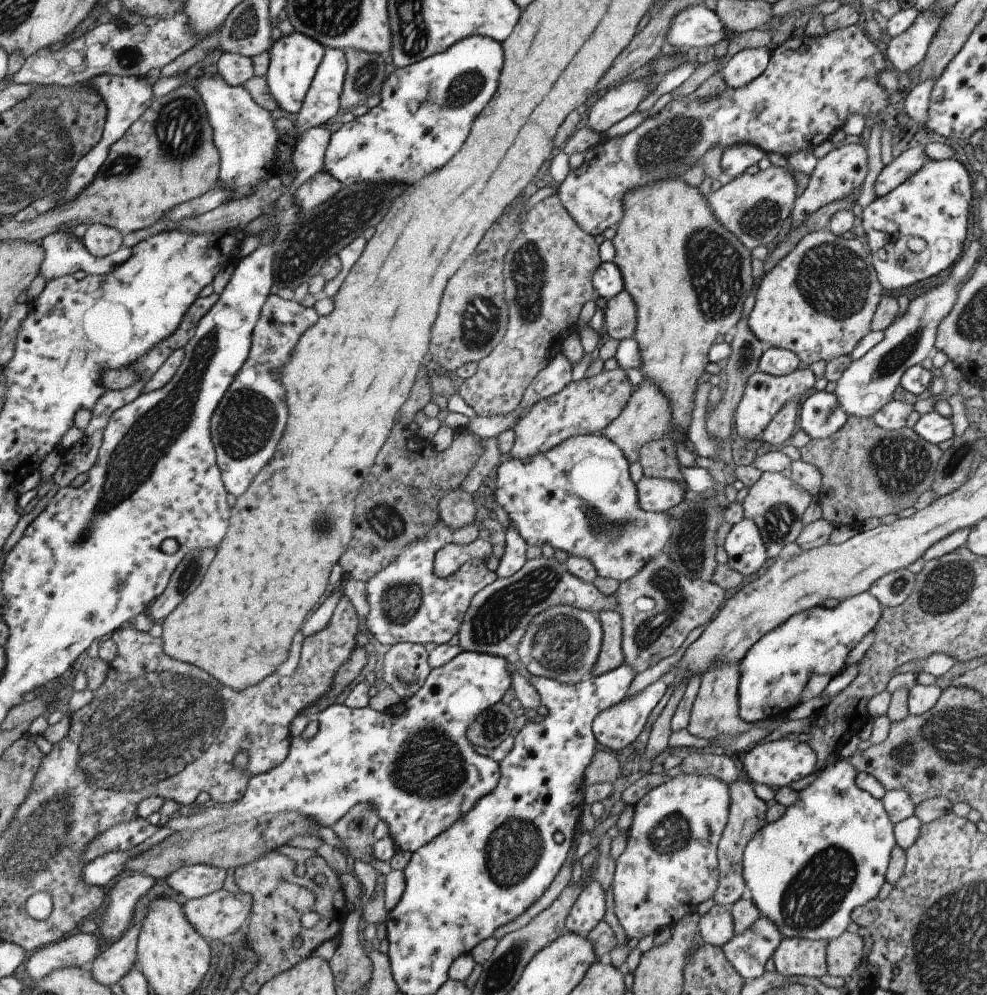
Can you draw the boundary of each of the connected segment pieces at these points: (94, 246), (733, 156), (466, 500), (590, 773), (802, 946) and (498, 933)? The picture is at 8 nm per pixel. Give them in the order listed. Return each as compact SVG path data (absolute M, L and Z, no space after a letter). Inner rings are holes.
M90 223L81 227L80 239L91 256L101 258L121 246L123 235L123 232L115 227Z
M737 143L722 150L720 167L722 179L732 179L739 176L745 168L757 164L763 158L764 152L755 145L749 143Z
M459 488L443 495L438 502L438 518L444 527L457 530L474 520L471 496Z
M595 749L589 764L583 771L582 788L584 790L591 784L615 782L620 775L621 769L615 755L604 749Z
M783 937L772 954L774 970L785 976L820 979L826 974L829 941Z
M579 818L579 822L577 822L573 829L571 844L567 851L567 856L565 857L565 860L563 860L563 864L561 864L561 868L559 868L559 872L555 874L555 878L553 878L551 884L547 886L545 892L543 892L543 894L541 894L541 896L539 896L539 898L535 900L535 902L533 902L533 904L531 904L523 914L520 914L517 918L514 918L493 930L493 934L491 934L493 939L499 941L505 934L517 930L517 928L521 928L521 926L525 926L533 916L536 916L541 912L541 910L547 908L547 906L549 906L549 904L551 904L551 902L553 902L553 900L555 900L555 898L560 894L571 877L573 864L572 858L576 851L576 846L574 846L575 836L581 834L582 831L582 824L580 823Z

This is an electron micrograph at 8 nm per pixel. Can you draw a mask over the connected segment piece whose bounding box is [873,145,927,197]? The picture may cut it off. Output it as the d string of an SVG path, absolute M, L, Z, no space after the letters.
M923 145L909 148L883 167L873 184L875 196L883 196L902 182L905 182L906 178L915 174L918 168L927 161L923 149Z

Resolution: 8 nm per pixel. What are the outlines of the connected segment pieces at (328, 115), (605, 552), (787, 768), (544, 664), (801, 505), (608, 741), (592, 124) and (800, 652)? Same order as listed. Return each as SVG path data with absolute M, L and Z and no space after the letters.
M326 48L297 112L293 135L296 140L305 129L324 127L336 120L345 71L342 49Z
M602 433L579 434L574 437L567 437L565 441L561 441L558 445L546 450L544 453L537 453L533 457L525 457L524 459L510 457L509 460L497 464L493 496L495 502L503 510L503 517L510 519L510 524L518 532L523 542L526 542L527 548L533 548L533 546L543 548L543 544L548 543L553 550L561 550L567 556L587 559L594 566L599 577L615 579L619 582L626 581L641 569L643 565L646 565L647 561L655 558L656 555L664 550L672 531L671 526L673 522L667 511L651 512L639 508L636 484L629 477L627 463L628 460L624 457L620 448Z
M774 740L753 744L744 751L743 770L751 782L765 786L787 787L790 782L798 781L815 772L817 762L815 753L806 742L795 740Z
M555 605L531 619L515 649L514 657L531 675L568 685L591 676L590 670L595 664L601 643L602 628L595 614L569 605Z
M762 472L757 481L748 488L747 495L740 503L742 515L745 519L751 519L757 526L768 558L776 557L783 546L797 538L803 528L801 514L805 512L810 500L809 493L779 472Z
M659 678L631 700L622 699L612 707L599 711L591 730L596 742L609 750L631 744L650 716L651 710L665 692L664 679Z
M646 76L635 82L619 83L613 90L605 92L589 108L585 128L604 137L609 126L635 111L639 102L647 96L650 86L650 79Z
M859 593L842 599L833 608L819 606L791 615L777 628L767 631L743 655L738 664L739 678L736 706L741 720L751 724L757 722L757 720L774 719L791 710L805 683L809 680L809 676L813 676L813 674L835 674L843 666L847 653L879 621L881 609L880 604L869 593Z

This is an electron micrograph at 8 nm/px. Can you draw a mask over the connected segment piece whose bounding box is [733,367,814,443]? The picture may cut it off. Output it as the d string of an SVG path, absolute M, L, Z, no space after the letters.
M797 368L793 372L780 377L765 374L763 371L755 371L748 377L743 394L740 396L739 404L733 413L735 436L751 440L757 436L769 421L782 409L782 406L793 398L802 398L803 392L813 387L814 375L809 368Z

